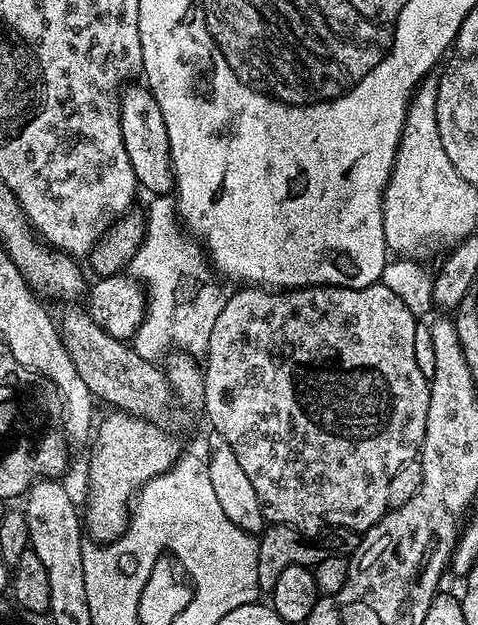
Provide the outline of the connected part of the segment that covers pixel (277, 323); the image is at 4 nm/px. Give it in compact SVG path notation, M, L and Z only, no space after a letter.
M376 283L360 289L342 289L340 285L308 285L306 289L286 288L272 291L266 287L239 287L227 298L217 323L213 323L213 335L209 335L209 347L205 354L204 395L201 409L211 420L210 428L219 432L233 447L237 460L261 503L264 522L271 525L287 525L304 535L315 535L318 529L331 525L332 530L351 529L362 534L373 528L389 512L389 479L401 471L405 463L416 460L425 439L425 419L429 415L429 378L417 367L413 355L413 335L417 318L385 287Z

